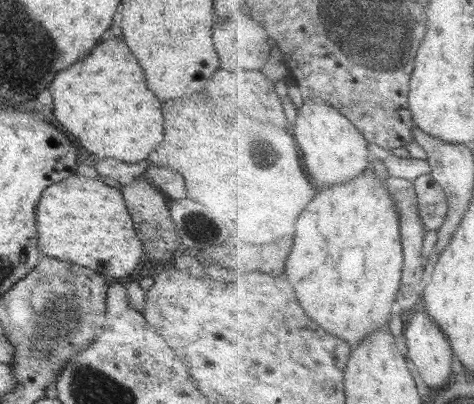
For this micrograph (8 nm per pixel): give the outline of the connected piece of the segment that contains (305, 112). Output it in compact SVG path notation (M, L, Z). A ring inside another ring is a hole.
M304 98L303 107L298 110L294 135L302 146L310 174L318 186L334 186L353 181L372 168L374 157L371 143L366 139L352 119L345 116L338 108L323 98Z

